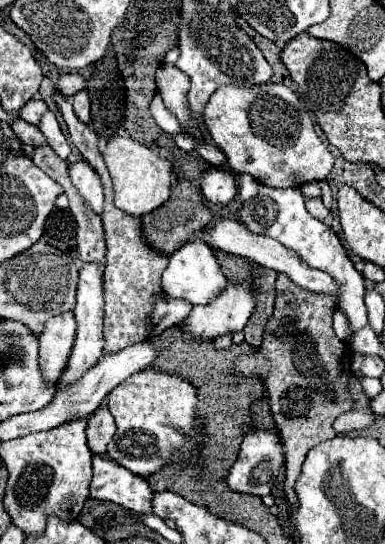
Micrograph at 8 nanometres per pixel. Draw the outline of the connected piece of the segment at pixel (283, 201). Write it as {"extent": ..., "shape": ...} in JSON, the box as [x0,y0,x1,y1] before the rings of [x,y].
{"extent":[239,185,367,331],"shape":[[[261,185],[259,195],[253,201],[243,203],[239,207],[239,217],[249,231],[259,233],[259,235],[267,235],[267,237],[279,241],[281,245],[293,249],[309,267],[329,273],[339,285],[339,309],[349,317],[353,331],[357,331],[357,327],[367,325],[367,309],[363,303],[363,297],[367,291],[365,279],[351,263],[337,233],[331,227],[327,227],[323,221],[309,215],[309,211],[305,209],[305,197],[299,187],[297,189],[295,187],[273,189],[273,187]]]}

